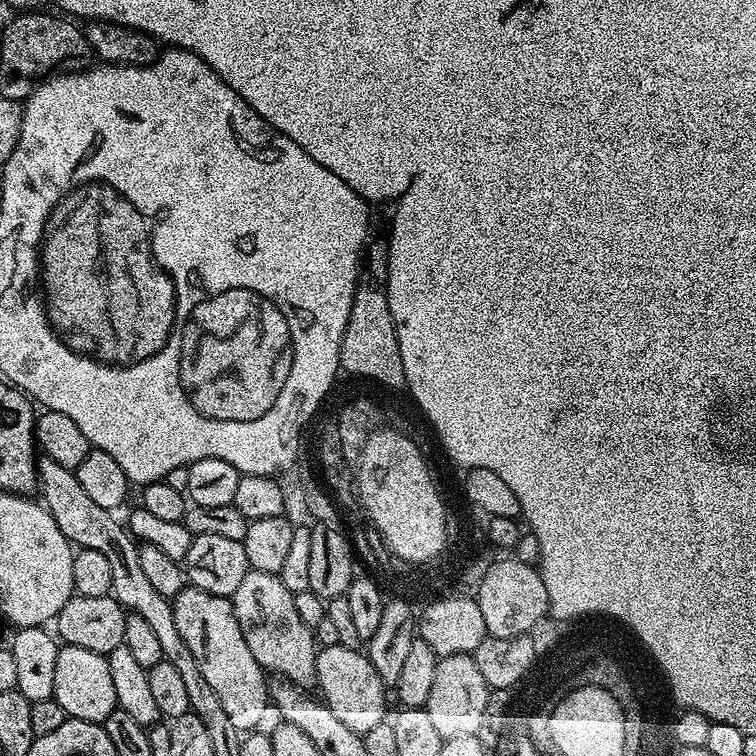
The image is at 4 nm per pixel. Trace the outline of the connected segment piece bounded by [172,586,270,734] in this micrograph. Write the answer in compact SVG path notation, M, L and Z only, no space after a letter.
M186 586L172 600L172 613L178 634L182 634L186 646L190 646L190 654L198 658L202 678L206 678L214 694L218 694L218 699L226 709L230 722L234 722L237 732L247 734L259 729L263 725L260 723L263 722L264 715L270 712L270 680L254 654L250 654L246 638L242 638L231 599L226 596L211 596L206 594L206 590Z

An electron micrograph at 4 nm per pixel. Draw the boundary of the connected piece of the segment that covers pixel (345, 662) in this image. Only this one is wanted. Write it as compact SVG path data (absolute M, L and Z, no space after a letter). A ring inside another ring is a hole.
M335 644L329 648L321 647L316 653L315 687L320 687L319 695L323 703L350 730L361 734L374 730L374 726L385 723L384 692L386 686L378 678L378 670L369 662L363 651L344 648ZM324 695L324 696L323 696Z

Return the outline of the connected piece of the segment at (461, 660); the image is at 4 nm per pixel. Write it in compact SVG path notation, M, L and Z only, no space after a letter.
M471 654L439 657L438 670L434 670L434 686L430 689L430 698L426 705L438 734L449 740L477 735L484 724L484 718L489 715L489 695L486 678L482 678Z

